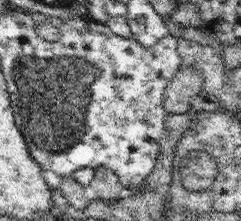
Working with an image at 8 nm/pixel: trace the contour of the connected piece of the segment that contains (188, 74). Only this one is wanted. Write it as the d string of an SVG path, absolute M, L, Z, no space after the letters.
M182 65L163 93L164 109L168 114L186 113L191 110L191 101L204 87L202 72L191 66Z

